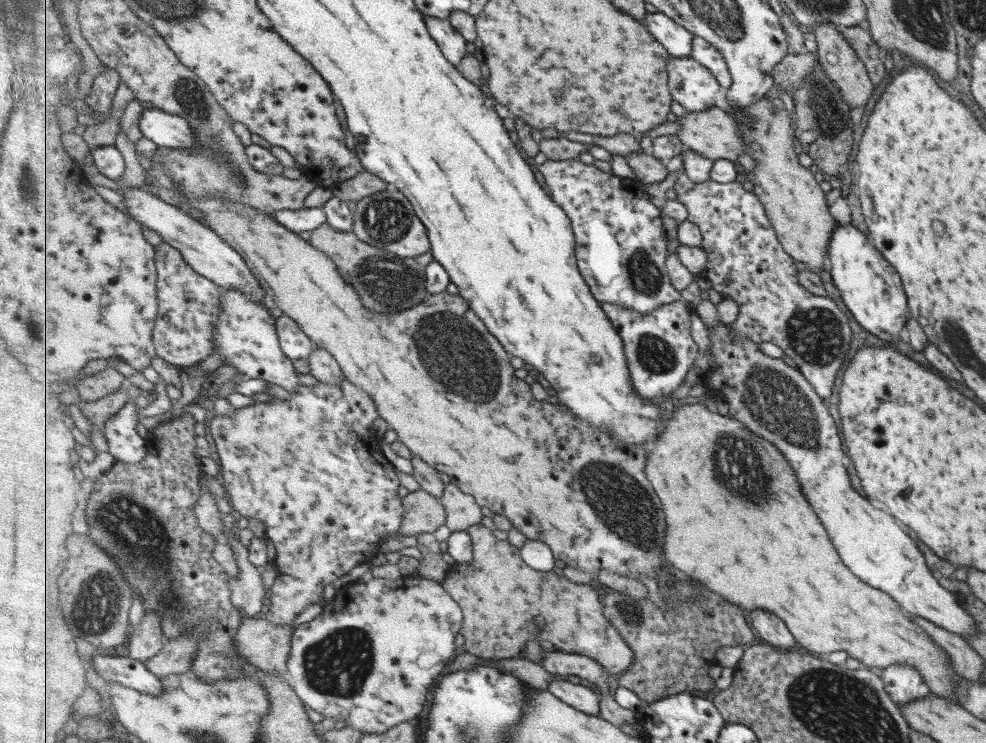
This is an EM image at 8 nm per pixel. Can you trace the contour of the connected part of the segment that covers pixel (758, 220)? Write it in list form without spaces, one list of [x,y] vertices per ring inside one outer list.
[[[684,171],[680,172],[674,190],[679,202],[687,207],[688,221],[701,230],[702,247],[709,255],[705,276],[713,283],[715,291],[723,298],[735,300],[741,308],[737,320],[730,324],[733,334],[737,338],[749,338],[757,343],[774,342],[780,346],[795,362],[796,368],[803,373],[806,380],[814,386],[819,398],[827,398],[831,394],[835,372],[839,370],[851,342],[850,326],[845,322],[845,314],[837,308],[833,300],[827,296],[815,296],[803,288],[795,259],[787,254],[781,244],[757,193],[745,190],[743,183],[736,181],[727,184],[714,180],[696,183]]]

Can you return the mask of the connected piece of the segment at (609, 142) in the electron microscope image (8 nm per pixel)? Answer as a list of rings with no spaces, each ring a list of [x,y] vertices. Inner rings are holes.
[[[571,131],[565,132],[562,136],[571,141],[606,148],[613,155],[620,155],[624,158],[627,158],[631,154],[642,152],[639,140],[635,139],[632,135],[603,137],[595,134],[589,135]]]

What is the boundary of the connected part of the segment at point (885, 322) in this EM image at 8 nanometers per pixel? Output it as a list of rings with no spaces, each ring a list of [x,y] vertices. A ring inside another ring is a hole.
[[[850,224],[839,226],[835,240],[831,240],[831,260],[826,258],[826,264],[843,304],[863,330],[877,336],[886,345],[903,336],[903,328],[909,316],[899,276],[859,230]]]

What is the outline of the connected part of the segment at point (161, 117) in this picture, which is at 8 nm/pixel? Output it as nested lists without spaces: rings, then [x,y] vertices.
[[[158,107],[146,109],[142,113],[140,128],[144,137],[158,147],[177,151],[197,148],[195,130],[186,118],[168,114]]]

